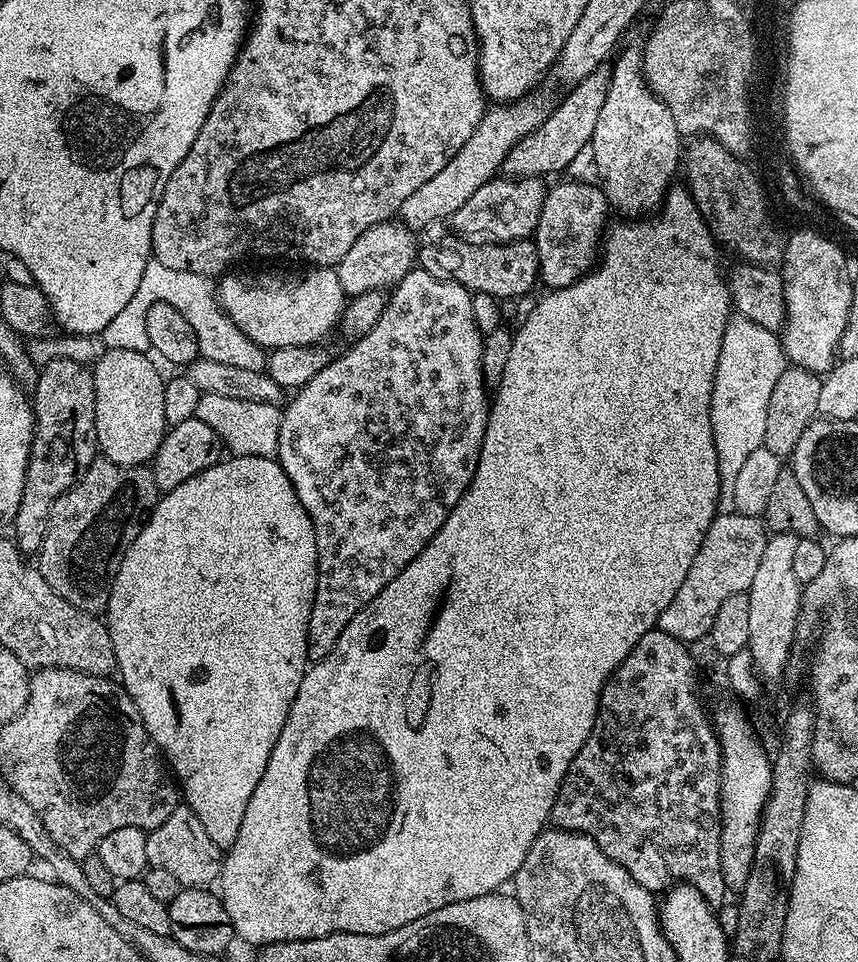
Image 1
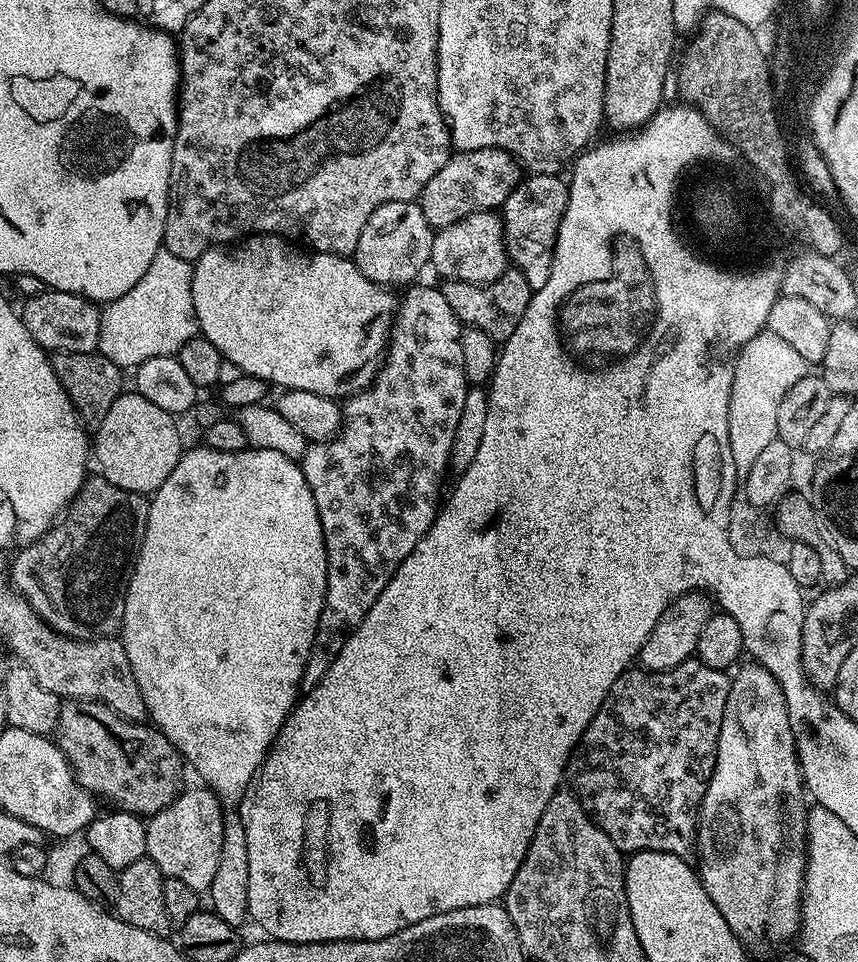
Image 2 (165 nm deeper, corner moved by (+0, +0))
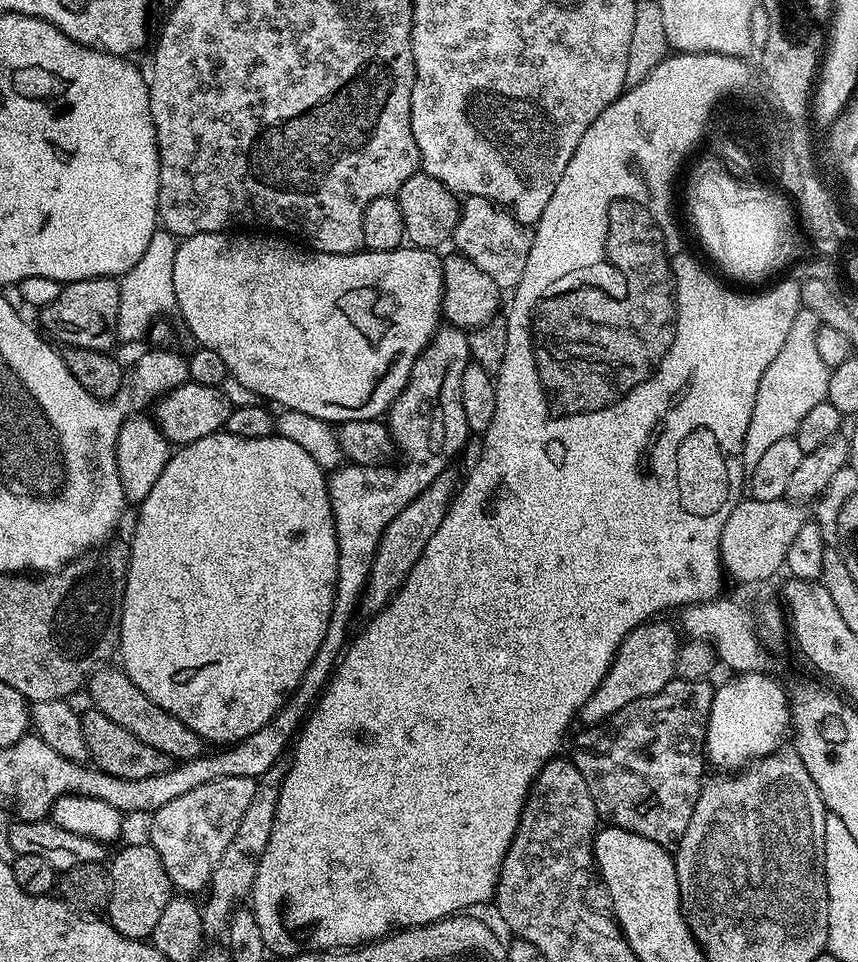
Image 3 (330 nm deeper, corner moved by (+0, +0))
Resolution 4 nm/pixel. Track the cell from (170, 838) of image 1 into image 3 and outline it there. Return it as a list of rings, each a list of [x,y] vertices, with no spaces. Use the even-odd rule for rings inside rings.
[[[220,777],[171,799],[151,813],[147,839],[154,850],[158,850],[158,858],[162,858],[162,866],[166,866],[173,889],[196,894],[192,892],[203,893],[209,887],[226,846],[253,801],[255,786],[256,780],[250,777]]]

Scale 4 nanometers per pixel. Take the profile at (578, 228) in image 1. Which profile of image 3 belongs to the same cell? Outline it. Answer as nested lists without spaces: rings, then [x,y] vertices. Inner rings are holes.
[[[470,196],[463,201],[451,243],[456,244],[455,251],[459,255],[467,256],[480,270],[486,270],[501,290],[515,290],[522,270],[526,270],[526,258],[530,258],[532,234],[533,229],[517,222],[508,209],[481,196]]]

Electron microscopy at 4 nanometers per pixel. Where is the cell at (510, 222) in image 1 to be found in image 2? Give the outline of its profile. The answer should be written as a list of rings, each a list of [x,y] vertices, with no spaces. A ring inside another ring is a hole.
[[[481,210],[454,222],[450,226],[439,229],[432,237],[431,271],[436,271],[444,280],[457,280],[466,284],[489,284],[500,277],[509,267],[510,261],[504,242],[502,220],[495,211]]]

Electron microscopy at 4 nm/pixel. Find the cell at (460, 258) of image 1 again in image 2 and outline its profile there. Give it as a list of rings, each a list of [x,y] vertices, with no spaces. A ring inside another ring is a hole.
[[[506,270],[489,284],[466,284],[457,280],[444,280],[439,285],[440,293],[450,302],[450,310],[460,319],[461,325],[477,328],[489,339],[503,342],[514,334],[516,324],[522,318],[526,306],[532,301],[533,288],[519,270]]]

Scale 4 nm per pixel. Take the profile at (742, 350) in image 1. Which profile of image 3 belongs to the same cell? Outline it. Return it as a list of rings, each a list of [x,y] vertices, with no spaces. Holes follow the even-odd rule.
[[[801,307],[794,318],[794,326],[790,326],[790,334],[786,334],[786,342],[782,342],[782,350],[778,350],[778,358],[766,366],[766,374],[762,374],[762,382],[758,382],[750,426],[746,426],[742,457],[745,465],[755,464],[762,450],[767,450],[772,443],[782,442],[787,436],[795,437],[798,426],[802,426],[802,418],[806,418],[814,406],[827,401],[830,370],[826,362],[818,358],[816,345],[816,332],[821,326],[820,319],[812,311]]]

